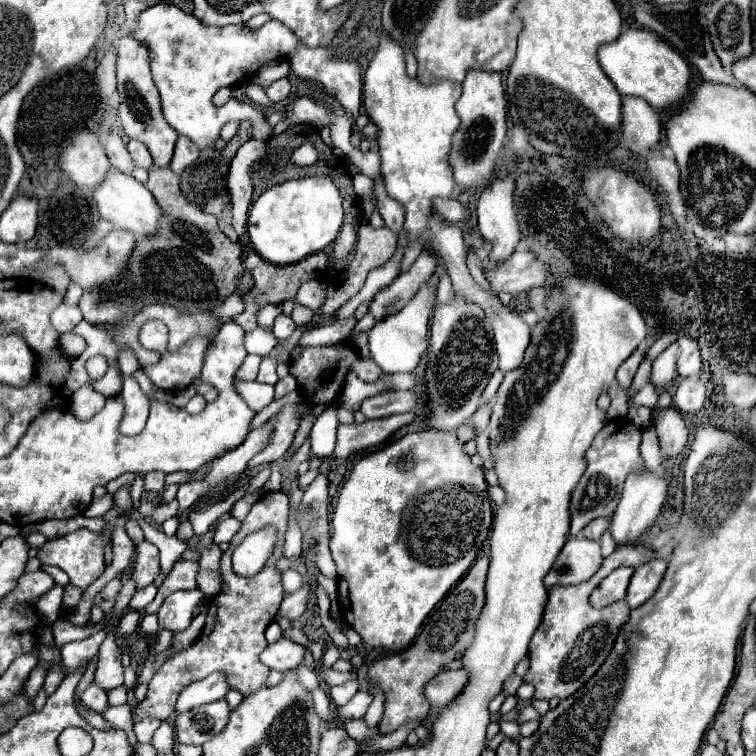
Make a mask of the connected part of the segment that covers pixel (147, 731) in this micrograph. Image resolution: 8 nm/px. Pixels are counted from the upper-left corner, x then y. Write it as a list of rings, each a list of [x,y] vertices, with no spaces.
[[[142,719],[140,723],[134,725],[134,733],[138,737],[138,743],[150,743],[152,733],[160,727],[160,719]]]

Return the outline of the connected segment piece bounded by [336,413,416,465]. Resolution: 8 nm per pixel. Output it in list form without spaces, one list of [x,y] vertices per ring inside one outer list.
[[[402,413],[354,425],[338,425],[336,465],[344,465],[356,451],[384,445],[398,429],[416,421],[416,415]]]

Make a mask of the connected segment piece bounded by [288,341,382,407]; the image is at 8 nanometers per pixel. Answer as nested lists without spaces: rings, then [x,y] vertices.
[[[348,341],[336,343],[336,345],[322,345],[322,347],[300,347],[300,355],[290,361],[290,375],[296,377],[296,383],[300,391],[304,393],[304,399],[308,405],[332,405],[336,397],[340,395],[346,375],[356,373],[362,381],[378,381],[382,377],[380,367],[372,361],[372,357],[364,359]]]

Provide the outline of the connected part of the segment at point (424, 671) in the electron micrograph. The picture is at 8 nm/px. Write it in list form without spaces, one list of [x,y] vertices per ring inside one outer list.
[[[478,557],[456,587],[442,599],[442,603],[426,619],[418,639],[404,651],[386,655],[382,661],[370,665],[368,681],[384,693],[384,715],[378,725],[380,733],[392,733],[408,721],[426,721],[430,705],[424,699],[424,685],[436,677],[450,661],[458,659],[470,645],[474,623],[484,607],[484,581],[488,573],[488,557]]]

